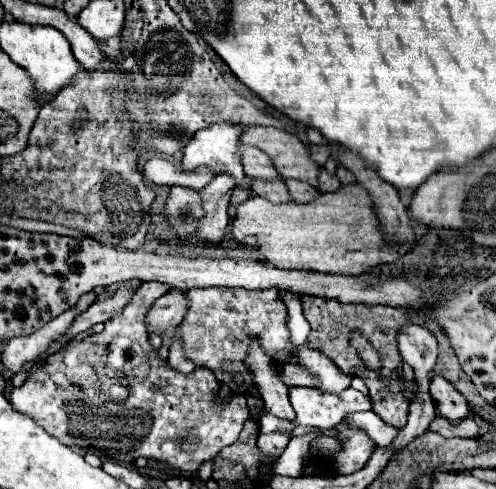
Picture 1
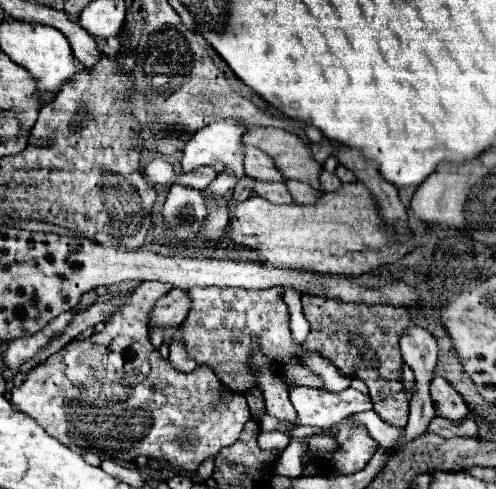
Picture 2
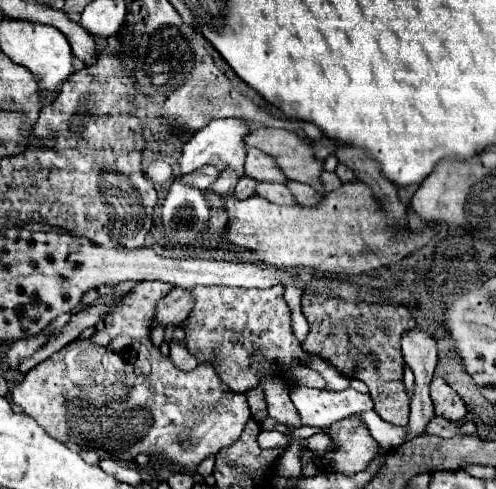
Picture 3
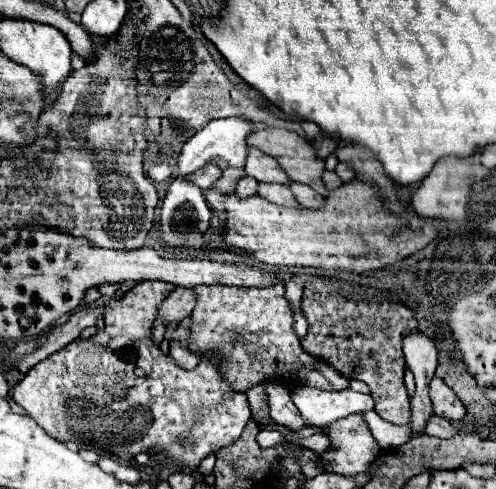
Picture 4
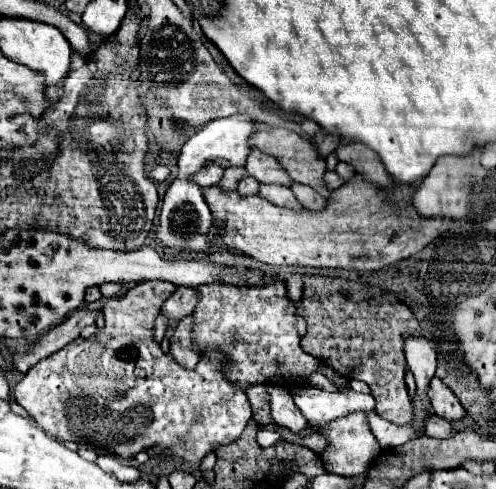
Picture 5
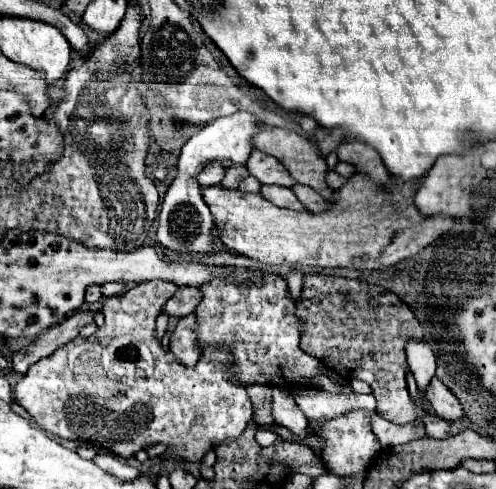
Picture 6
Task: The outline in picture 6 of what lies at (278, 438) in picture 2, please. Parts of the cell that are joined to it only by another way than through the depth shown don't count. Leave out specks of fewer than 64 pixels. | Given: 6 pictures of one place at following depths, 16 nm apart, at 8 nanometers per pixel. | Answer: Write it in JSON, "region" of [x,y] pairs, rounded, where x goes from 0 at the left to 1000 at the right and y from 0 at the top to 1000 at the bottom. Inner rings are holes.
{"region":[[[524,875],[520,877],[514,898],[524,912],[548,912],[556,900],[560,900],[565,892],[556,888],[556,883],[544,881],[536,875]]]}

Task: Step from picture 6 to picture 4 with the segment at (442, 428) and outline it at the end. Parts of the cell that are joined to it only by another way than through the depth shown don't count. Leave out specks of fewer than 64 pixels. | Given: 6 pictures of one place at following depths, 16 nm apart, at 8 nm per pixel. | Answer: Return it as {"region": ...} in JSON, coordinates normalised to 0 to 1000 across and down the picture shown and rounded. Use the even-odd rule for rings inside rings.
{"region":[[[871,851],[871,859],[859,867],[859,888],[883,892],[883,896],[907,896],[907,892],[919,892],[923,883],[931,883],[931,875],[923,879],[911,863],[883,851]]]}

